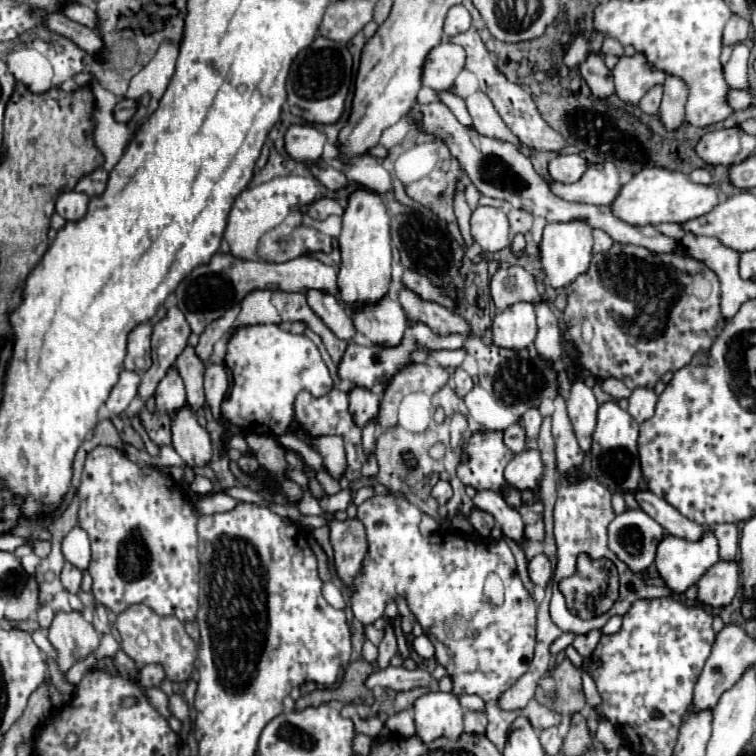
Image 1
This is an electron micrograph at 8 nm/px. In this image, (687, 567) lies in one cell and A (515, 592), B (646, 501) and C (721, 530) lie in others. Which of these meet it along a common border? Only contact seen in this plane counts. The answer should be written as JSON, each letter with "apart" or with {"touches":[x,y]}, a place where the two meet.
{"A":"apart","B":{"touches":[686,538]},"C":{"touches":[717,541]}}

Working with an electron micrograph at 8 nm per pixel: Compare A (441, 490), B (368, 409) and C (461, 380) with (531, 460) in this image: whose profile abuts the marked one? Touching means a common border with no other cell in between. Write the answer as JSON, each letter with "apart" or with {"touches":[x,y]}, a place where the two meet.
{"A":"apart","B":"apart","C":"apart"}

